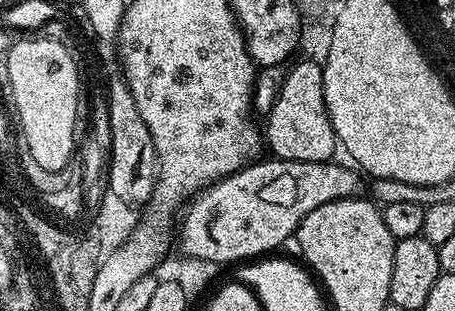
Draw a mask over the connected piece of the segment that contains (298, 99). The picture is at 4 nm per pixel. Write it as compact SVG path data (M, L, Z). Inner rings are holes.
M294 61L288 67L283 88L271 108L271 112L263 122L263 142L269 146L272 157L282 158L282 160L295 160L296 162L327 162L334 157L333 153L338 153L339 143L337 133L331 124L331 116L327 112L327 104L323 96L323 66L317 62L297 62Z

